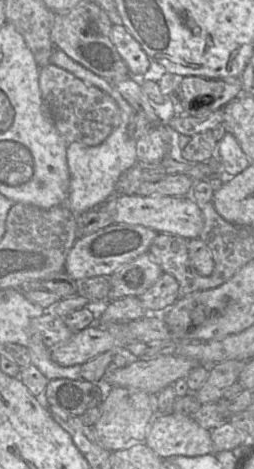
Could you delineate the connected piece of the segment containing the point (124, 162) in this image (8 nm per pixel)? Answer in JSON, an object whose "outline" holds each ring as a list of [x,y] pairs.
{"outline":[[[54,49],[50,58],[50,63],[62,69],[65,69],[66,71],[72,73],[75,77],[79,78],[83,82],[92,84],[93,86],[101,89],[102,91],[110,95],[117,103],[120,110],[121,123],[111,132],[111,134],[101,144],[96,146],[87,146],[77,142],[73,142],[67,145],[66,161],[70,174],[70,185],[68,197],[63,205],[65,205],[75,216],[77,216],[82,214],[83,212],[97,209],[111,196],[120,196],[114,195],[115,184],[117,183],[119,177],[125,171],[127,171],[137,163],[136,140],[131,139],[127,131],[128,125],[136,112],[131,107],[131,105],[120,95],[120,93],[116,90],[114,85],[72,60],[62,50]]]}

